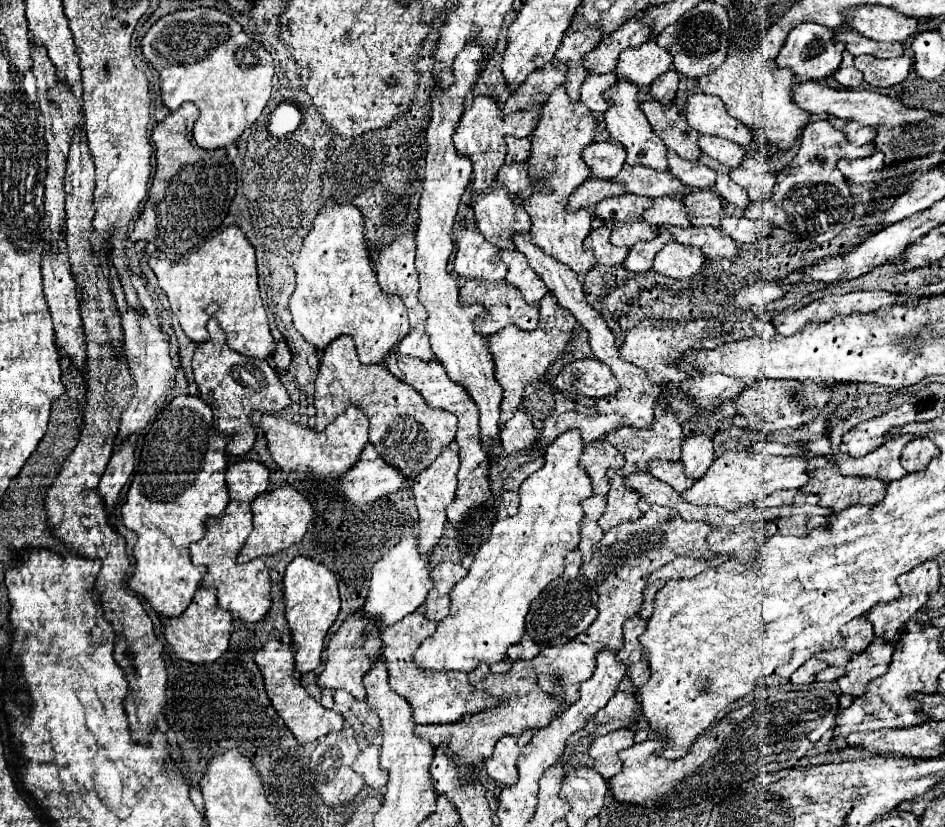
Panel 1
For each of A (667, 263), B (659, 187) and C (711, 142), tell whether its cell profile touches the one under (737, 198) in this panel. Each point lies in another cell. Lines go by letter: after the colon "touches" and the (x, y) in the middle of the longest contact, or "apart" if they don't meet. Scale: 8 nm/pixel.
A: apart
B: apart
C: touches (715, 159)

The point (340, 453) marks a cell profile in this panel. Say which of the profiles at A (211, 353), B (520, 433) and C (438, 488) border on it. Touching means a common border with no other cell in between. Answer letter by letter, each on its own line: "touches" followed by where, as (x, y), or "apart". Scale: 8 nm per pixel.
A: touches (256, 411)
B: apart
C: apart

